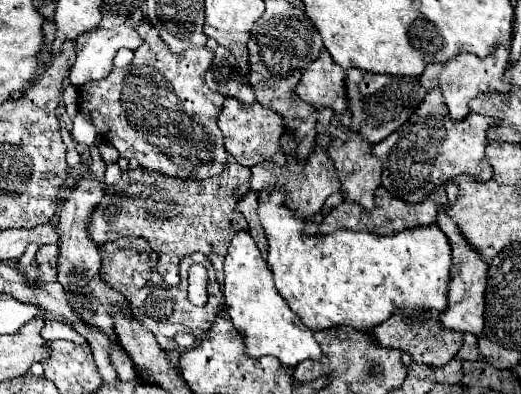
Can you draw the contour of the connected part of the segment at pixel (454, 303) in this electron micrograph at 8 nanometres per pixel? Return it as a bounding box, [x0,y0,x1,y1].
[437,215,487,337]

